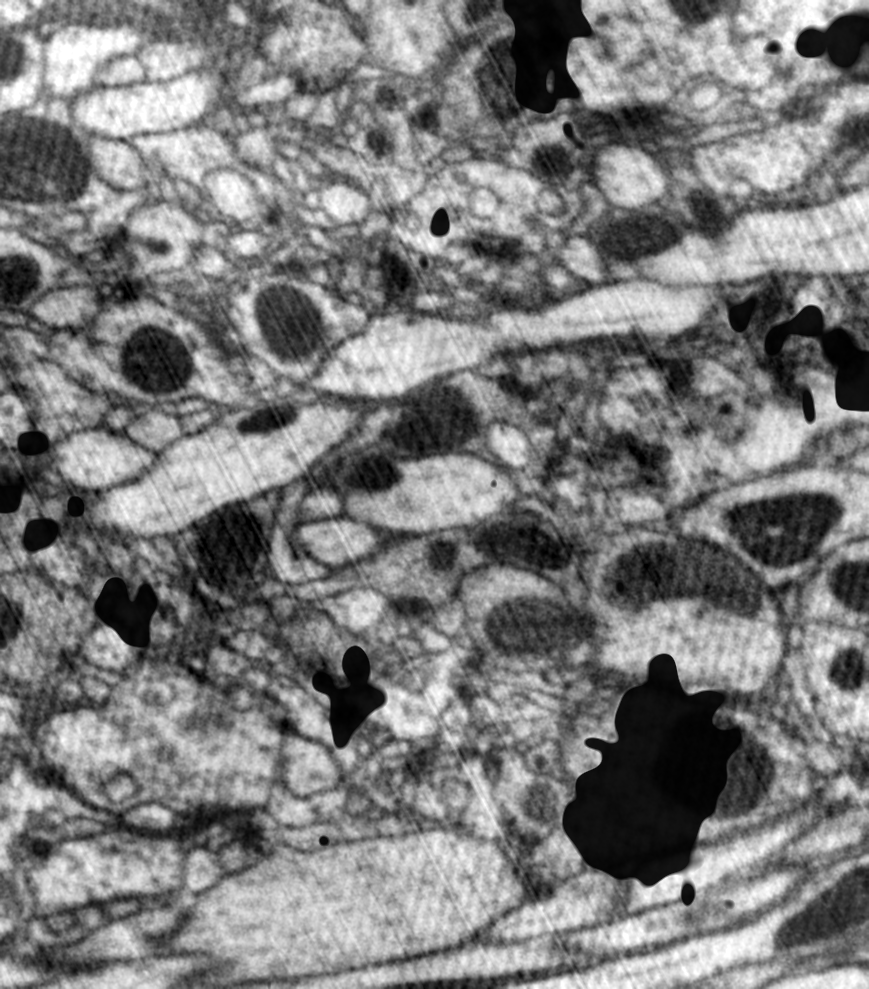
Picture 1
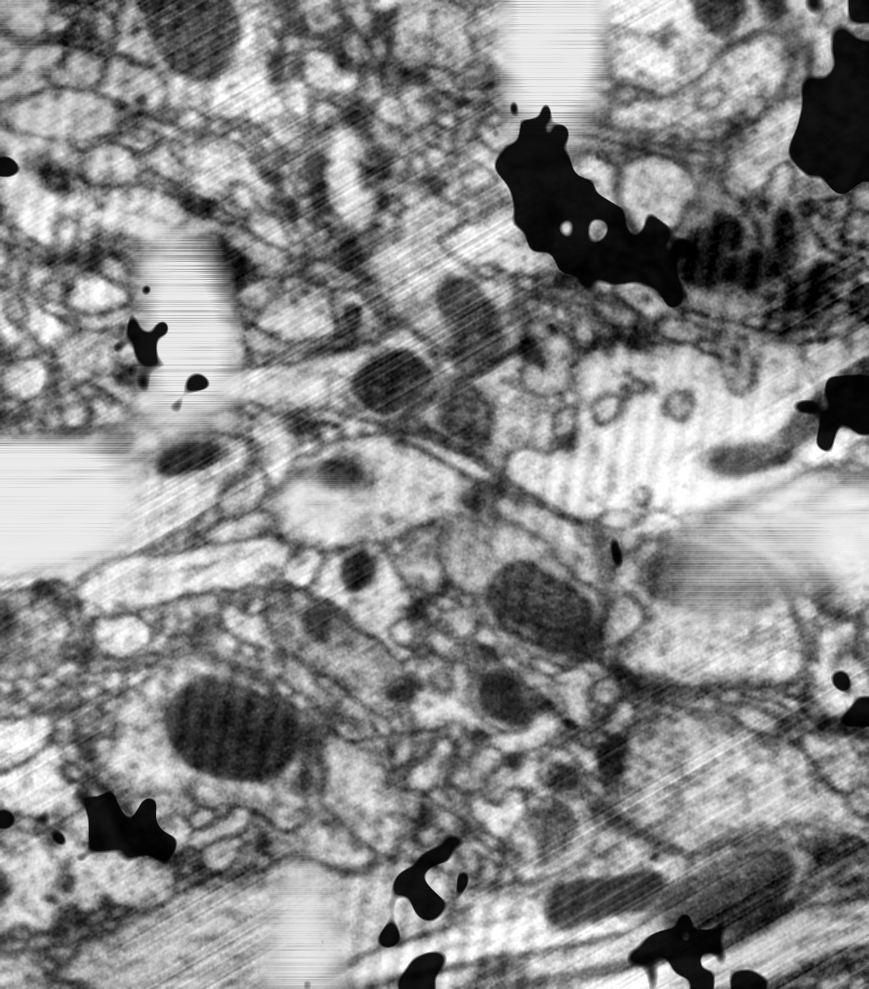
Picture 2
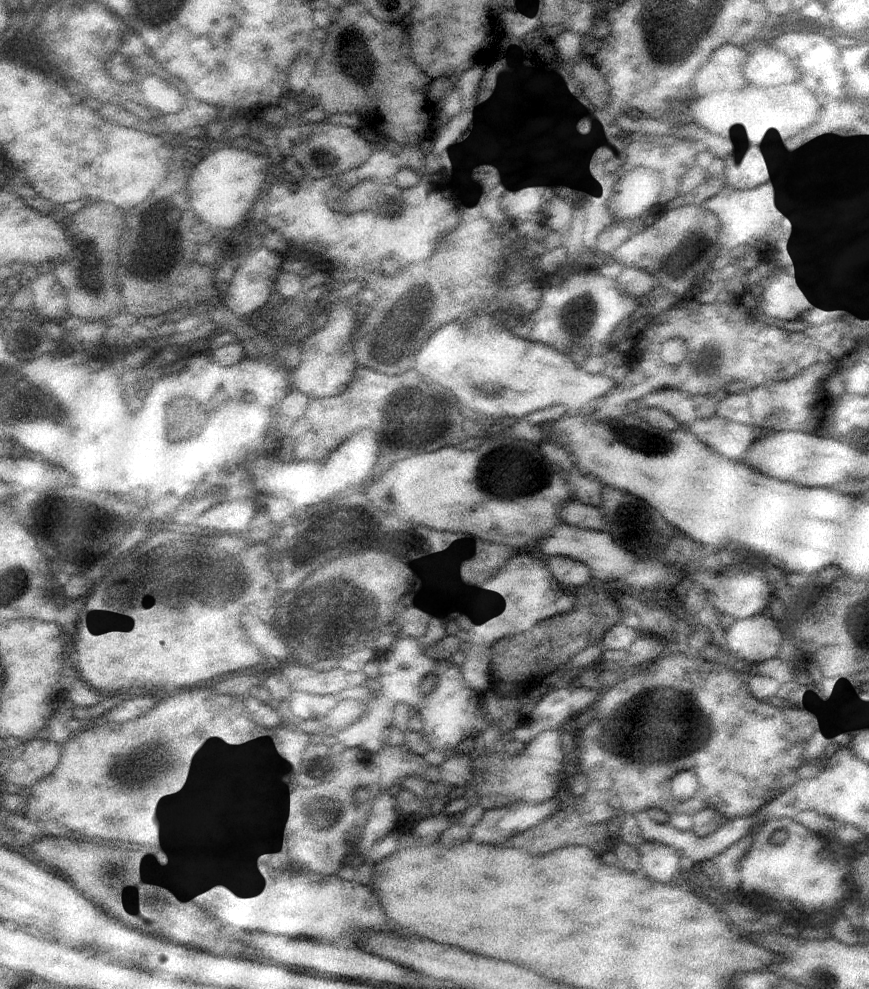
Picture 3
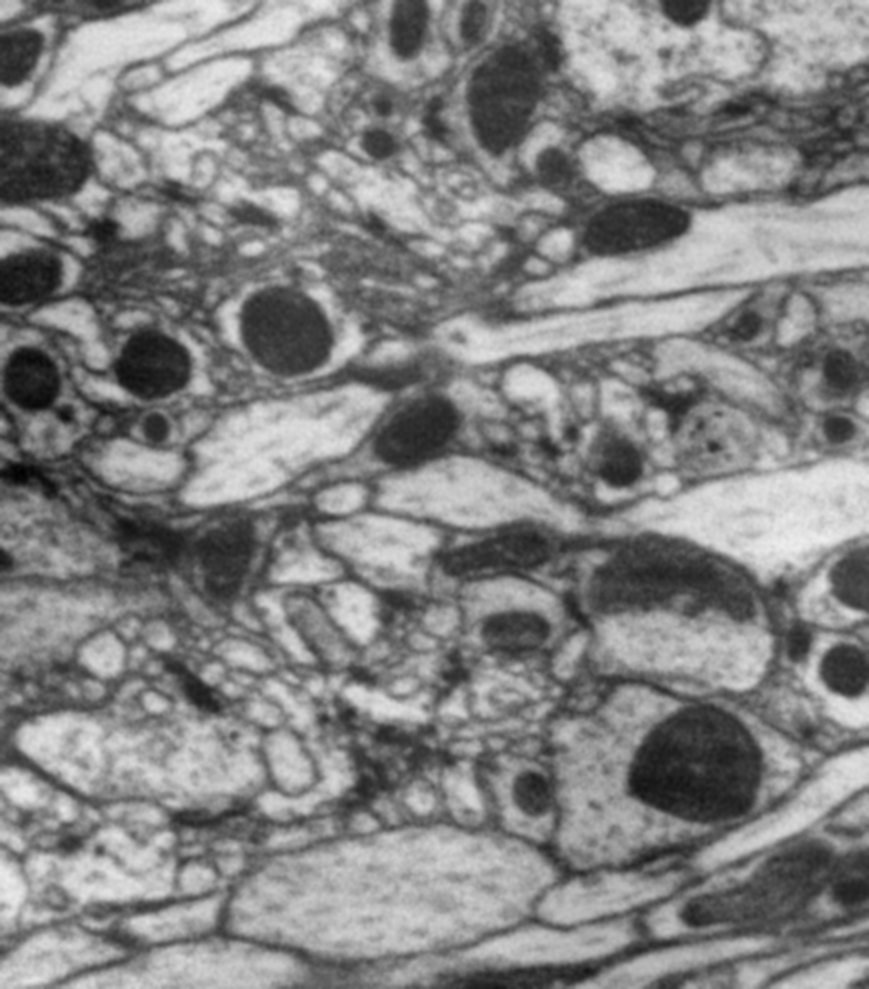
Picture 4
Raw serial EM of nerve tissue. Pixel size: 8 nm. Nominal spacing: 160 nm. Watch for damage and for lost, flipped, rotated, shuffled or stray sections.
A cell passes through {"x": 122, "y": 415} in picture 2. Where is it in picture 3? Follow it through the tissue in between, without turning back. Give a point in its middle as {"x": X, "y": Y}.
{"x": 801, "y": 405}

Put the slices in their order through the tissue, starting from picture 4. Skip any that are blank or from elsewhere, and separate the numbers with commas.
4, 1, 3, 2

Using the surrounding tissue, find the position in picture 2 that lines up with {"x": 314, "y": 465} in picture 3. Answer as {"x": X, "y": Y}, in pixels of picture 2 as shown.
{"x": 554, "y": 465}

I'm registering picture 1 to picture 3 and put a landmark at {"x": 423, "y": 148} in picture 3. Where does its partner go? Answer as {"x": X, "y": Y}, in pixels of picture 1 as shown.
{"x": 445, "y": 148}

